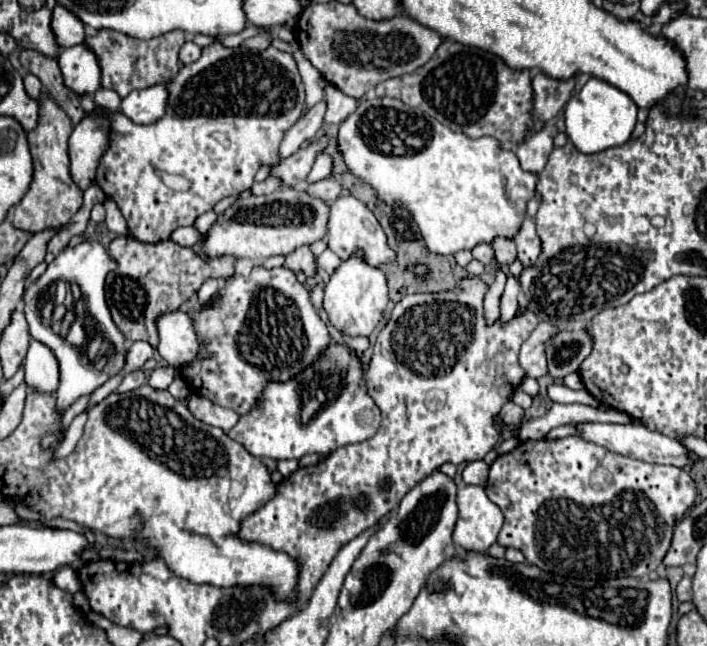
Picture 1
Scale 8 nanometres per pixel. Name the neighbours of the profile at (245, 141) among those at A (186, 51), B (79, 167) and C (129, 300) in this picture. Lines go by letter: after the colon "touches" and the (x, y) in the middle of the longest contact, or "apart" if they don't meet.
A: touches (195, 60)
B: touches (105, 148)
C: touches (146, 242)

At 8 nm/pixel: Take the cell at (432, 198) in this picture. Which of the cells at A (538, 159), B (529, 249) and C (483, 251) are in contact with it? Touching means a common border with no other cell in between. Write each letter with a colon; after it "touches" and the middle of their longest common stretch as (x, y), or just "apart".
A: touches (522, 168)
B: touches (519, 226)
C: touches (478, 243)

